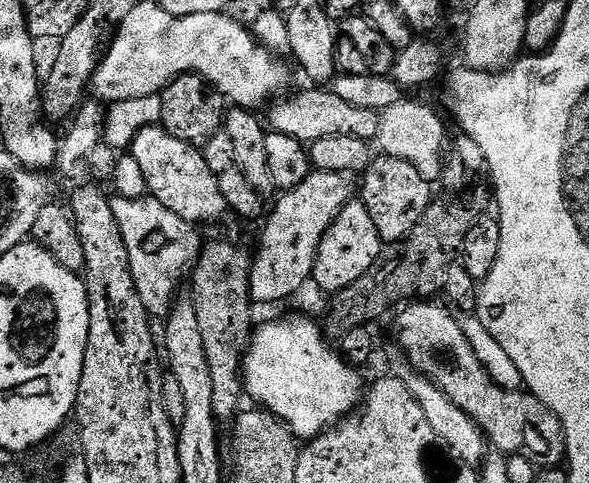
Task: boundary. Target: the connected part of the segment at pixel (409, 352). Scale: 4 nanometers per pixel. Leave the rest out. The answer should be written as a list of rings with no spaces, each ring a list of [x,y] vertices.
[[[413,301],[408,305],[402,306],[396,312],[397,315],[397,343],[405,350],[404,358],[408,360],[414,371],[421,372],[433,383],[449,400],[459,409],[463,409],[477,426],[485,432],[488,440],[498,447],[501,451],[513,451],[509,453],[524,453],[534,460],[548,461],[550,464],[557,465],[566,458],[565,454],[565,430],[559,421],[559,417],[550,409],[546,403],[529,394],[525,389],[506,389],[497,384],[488,370],[475,355],[467,337],[464,336],[463,329],[460,328],[460,321],[456,314],[453,315],[445,307],[433,303],[437,301]]]

